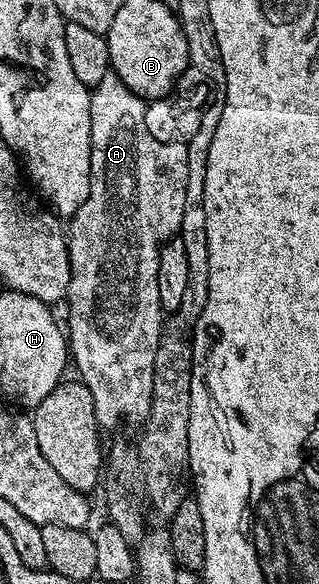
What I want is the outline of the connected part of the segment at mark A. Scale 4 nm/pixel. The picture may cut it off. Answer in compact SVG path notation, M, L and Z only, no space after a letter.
M113 73L106 75L100 85L92 88L90 93L90 188L88 201L76 209L76 213L69 216L66 243L68 244L68 257L70 258L70 284L66 290L64 308L66 307L66 323L68 328L69 358L78 366L77 374L81 382L88 385L92 393L92 401L96 405L96 421L103 432L109 433L117 429L121 423L141 424L150 416L152 405L152 385L154 384L154 366L156 365L156 349L160 345L162 328L164 326L164 312L160 301L160 288L156 286L156 277L160 269L160 253L162 247L181 232L184 221L184 197L188 193L188 153L186 143L161 143L150 132L146 124L147 100L132 93L120 77Z

